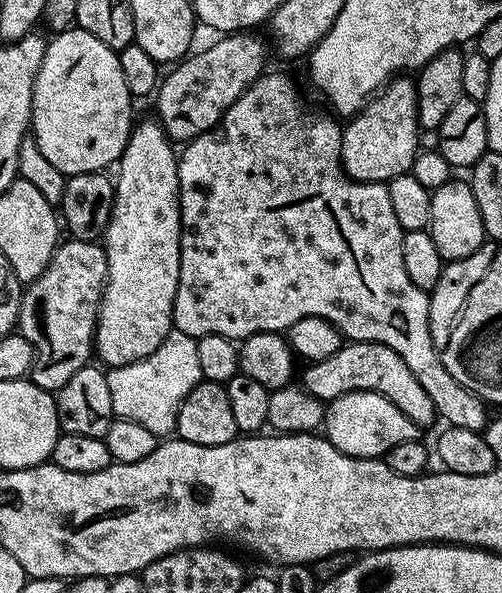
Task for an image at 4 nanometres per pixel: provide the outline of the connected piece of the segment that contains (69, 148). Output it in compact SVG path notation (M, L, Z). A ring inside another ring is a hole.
M70 27L63 32L56 32L48 40L45 59L37 71L33 87L31 104L31 128L41 155L57 171L65 175L72 173L97 173L106 170L106 165L114 166L122 157L127 141L131 138L133 98L129 87L125 87L125 75L121 75L119 54L114 49L105 47L101 39L93 39L89 31Z

